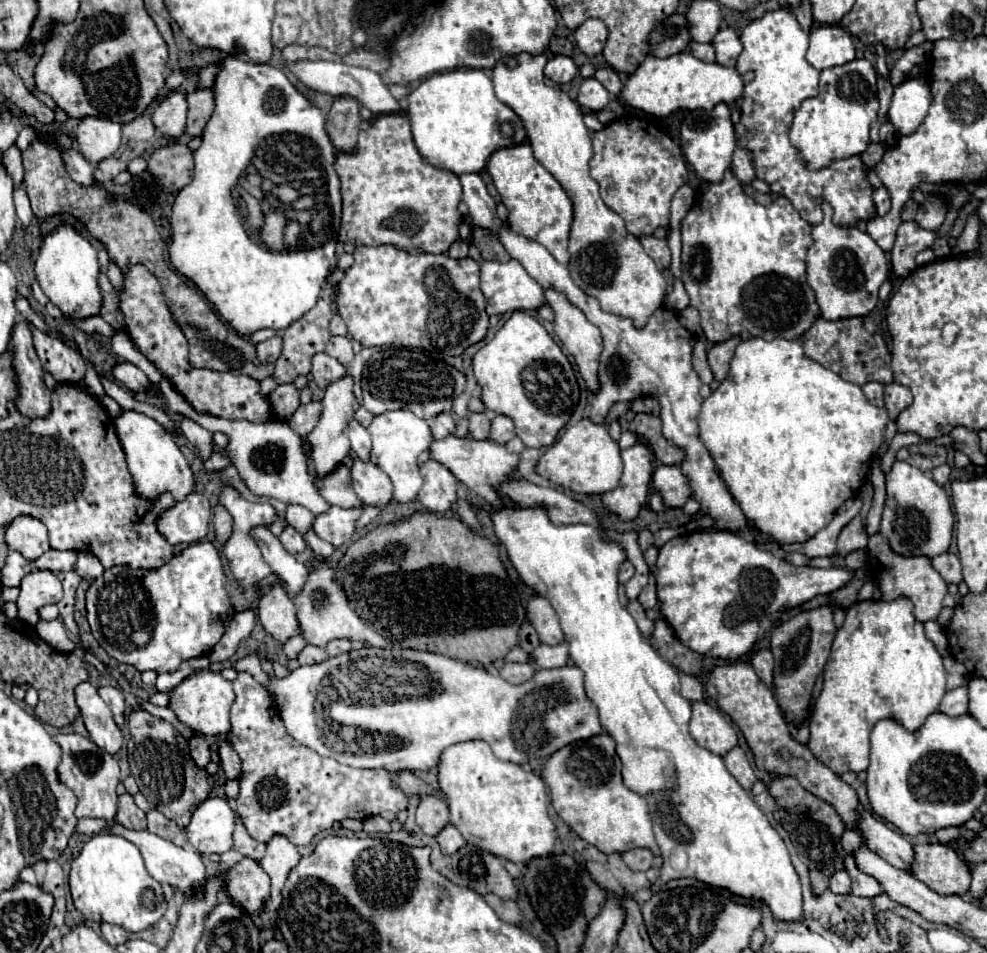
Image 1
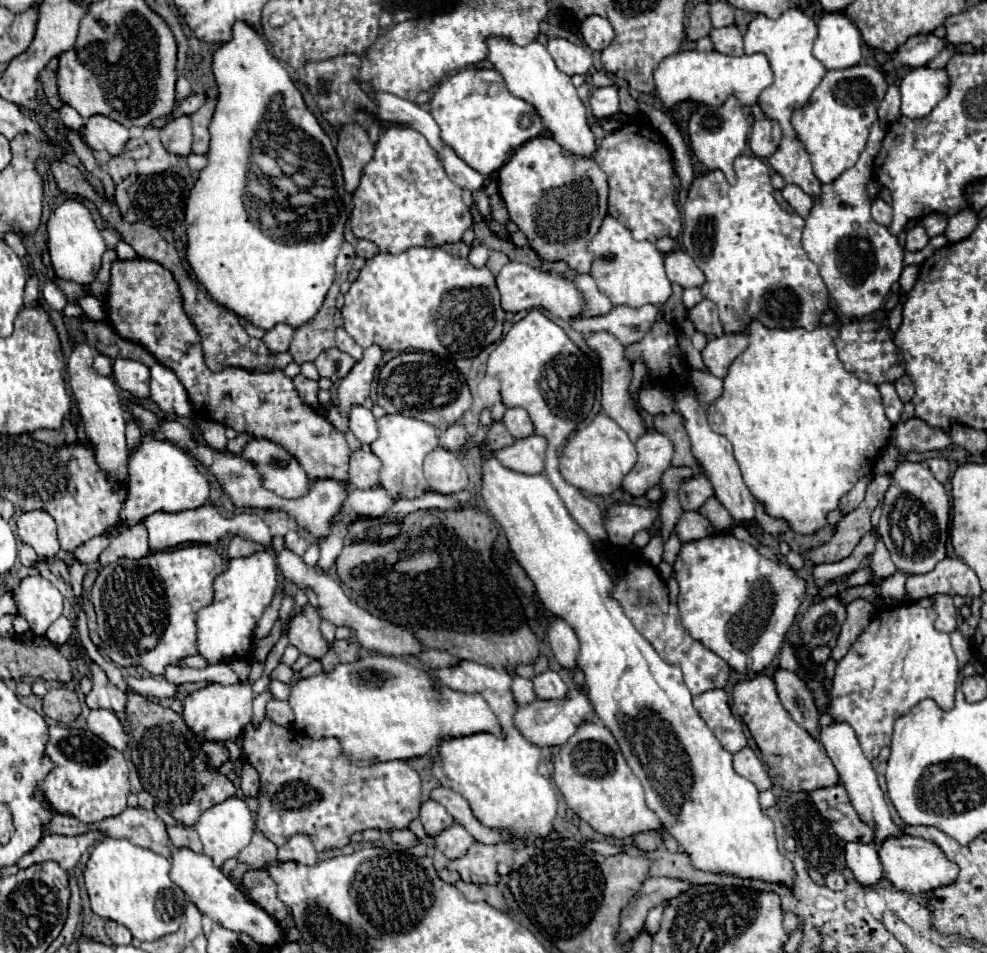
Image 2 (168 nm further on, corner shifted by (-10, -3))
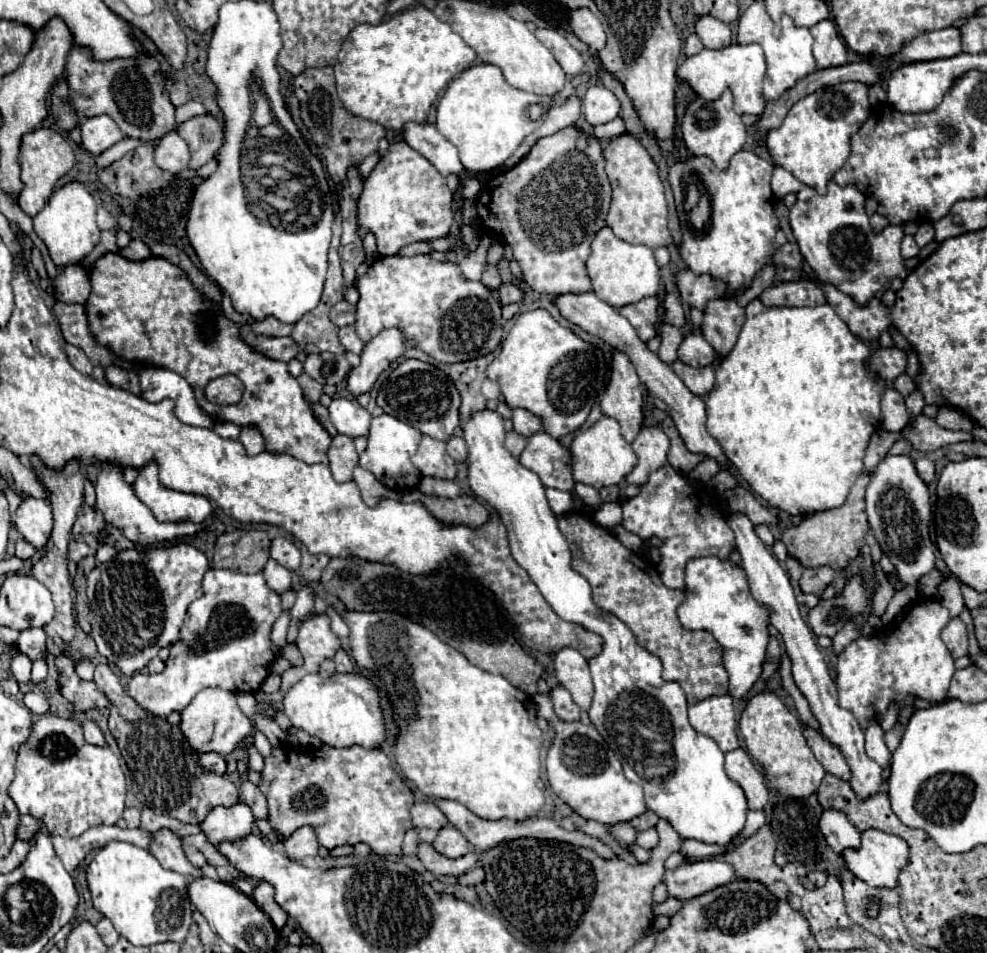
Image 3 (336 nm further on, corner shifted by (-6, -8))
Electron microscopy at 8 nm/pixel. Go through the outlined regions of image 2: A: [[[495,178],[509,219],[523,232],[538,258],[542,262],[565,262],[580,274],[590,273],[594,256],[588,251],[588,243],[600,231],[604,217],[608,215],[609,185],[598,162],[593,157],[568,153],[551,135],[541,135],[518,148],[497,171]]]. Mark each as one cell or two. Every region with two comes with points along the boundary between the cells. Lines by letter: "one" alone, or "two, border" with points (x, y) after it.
A: one

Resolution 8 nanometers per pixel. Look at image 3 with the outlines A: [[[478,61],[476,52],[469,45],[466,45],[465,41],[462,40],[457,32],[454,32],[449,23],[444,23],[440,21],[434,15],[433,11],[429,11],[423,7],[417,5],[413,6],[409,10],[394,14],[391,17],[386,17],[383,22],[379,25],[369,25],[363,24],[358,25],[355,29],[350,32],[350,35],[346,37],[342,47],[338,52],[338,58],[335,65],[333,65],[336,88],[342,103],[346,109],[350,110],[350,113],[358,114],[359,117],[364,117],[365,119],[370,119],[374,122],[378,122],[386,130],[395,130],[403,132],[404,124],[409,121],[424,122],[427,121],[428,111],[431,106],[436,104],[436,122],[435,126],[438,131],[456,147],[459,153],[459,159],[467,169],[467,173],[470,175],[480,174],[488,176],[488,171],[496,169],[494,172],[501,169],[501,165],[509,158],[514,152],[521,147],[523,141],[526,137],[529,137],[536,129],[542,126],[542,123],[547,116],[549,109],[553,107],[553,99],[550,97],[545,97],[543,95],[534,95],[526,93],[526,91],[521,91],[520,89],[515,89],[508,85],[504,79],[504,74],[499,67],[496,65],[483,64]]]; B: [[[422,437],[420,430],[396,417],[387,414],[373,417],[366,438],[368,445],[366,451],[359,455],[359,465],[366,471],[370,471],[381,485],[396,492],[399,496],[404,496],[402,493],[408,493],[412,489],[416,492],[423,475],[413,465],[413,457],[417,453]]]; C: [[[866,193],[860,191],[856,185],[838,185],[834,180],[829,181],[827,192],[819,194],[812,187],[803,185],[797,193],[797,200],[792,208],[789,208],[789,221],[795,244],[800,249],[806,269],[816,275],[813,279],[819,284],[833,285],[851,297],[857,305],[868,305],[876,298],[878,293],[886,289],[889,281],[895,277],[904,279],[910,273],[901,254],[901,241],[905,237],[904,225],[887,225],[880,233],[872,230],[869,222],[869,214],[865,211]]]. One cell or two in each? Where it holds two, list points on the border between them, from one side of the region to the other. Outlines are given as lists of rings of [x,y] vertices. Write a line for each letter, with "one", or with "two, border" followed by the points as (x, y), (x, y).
A: two, border (476, 62), (458, 74), (445, 87), (438, 96), (436, 103)
B: one
C: one

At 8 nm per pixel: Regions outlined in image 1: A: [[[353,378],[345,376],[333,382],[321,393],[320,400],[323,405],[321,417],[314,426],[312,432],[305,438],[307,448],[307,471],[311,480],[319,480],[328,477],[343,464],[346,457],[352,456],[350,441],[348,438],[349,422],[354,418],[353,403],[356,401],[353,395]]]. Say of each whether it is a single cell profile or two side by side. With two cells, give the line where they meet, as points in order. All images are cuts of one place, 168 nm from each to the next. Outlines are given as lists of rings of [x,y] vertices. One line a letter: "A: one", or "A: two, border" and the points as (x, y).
A: one

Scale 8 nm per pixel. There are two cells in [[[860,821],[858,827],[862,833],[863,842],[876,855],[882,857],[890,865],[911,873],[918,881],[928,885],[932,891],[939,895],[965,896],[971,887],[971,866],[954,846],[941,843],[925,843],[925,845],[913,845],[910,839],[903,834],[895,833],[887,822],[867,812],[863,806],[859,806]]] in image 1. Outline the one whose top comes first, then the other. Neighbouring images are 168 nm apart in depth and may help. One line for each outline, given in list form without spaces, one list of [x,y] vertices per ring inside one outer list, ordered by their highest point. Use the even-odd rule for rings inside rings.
[[[859,806],[859,812],[858,827],[862,833],[864,844],[890,865],[911,873],[916,855],[910,839],[903,834],[895,833],[887,822],[873,816],[863,806]]]
[[[913,845],[916,861],[911,874],[939,895],[965,896],[971,887],[971,866],[954,846]]]

